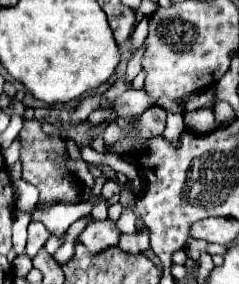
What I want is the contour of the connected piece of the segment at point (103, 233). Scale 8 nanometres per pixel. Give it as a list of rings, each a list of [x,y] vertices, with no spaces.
[[[105,219],[105,221],[91,221],[83,229],[79,239],[83,239],[83,245],[87,245],[87,249],[91,253],[99,253],[99,251],[103,251],[111,245],[117,245],[121,235],[123,233],[119,231],[117,223],[111,221],[111,219]]]

